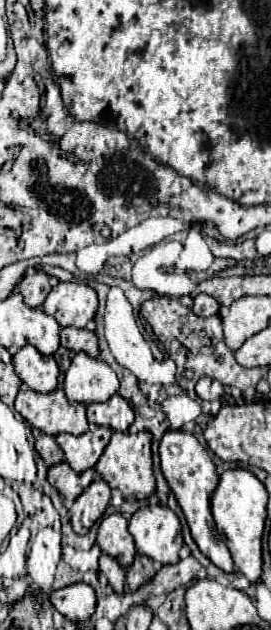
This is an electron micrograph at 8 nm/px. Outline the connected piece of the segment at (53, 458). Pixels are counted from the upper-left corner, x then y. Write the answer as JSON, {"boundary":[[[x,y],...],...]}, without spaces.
{"boundary":[[[39,434],[39,436],[37,436],[37,440],[35,440],[35,450],[37,450],[37,454],[43,458],[43,462],[45,462],[47,468],[51,468],[51,466],[55,466],[55,464],[61,464],[63,458],[65,458],[65,456],[63,456],[63,450],[57,446],[55,438],[49,436],[49,434]]]}

